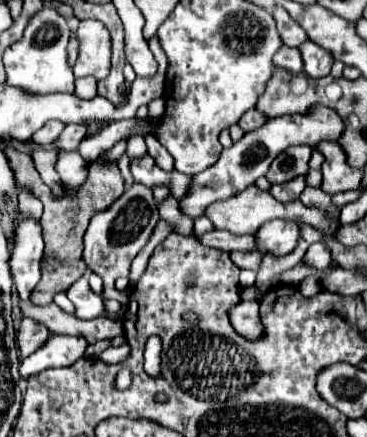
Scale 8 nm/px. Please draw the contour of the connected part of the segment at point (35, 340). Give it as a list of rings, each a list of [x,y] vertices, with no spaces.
[[[23,319],[21,321],[21,327],[19,327],[19,333],[17,333],[17,345],[19,345],[19,351],[21,351],[21,357],[25,359],[27,355],[31,355],[31,351],[37,351],[49,337],[49,331],[47,327],[35,323],[33,319]]]

